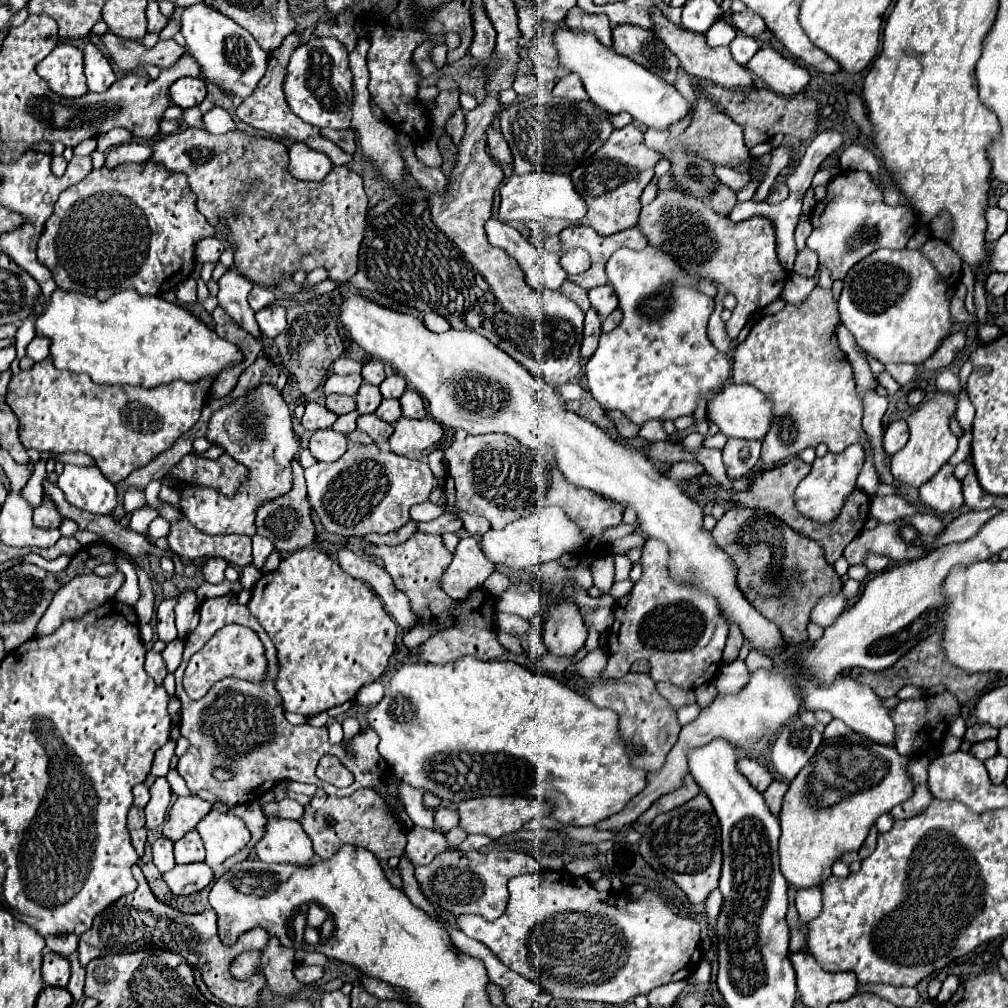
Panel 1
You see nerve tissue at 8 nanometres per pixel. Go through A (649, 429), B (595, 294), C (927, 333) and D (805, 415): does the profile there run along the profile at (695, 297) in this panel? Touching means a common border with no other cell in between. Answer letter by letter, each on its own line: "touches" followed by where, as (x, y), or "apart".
A: touches (651, 419)
B: touches (615, 294)
C: apart
D: touches (730, 371)

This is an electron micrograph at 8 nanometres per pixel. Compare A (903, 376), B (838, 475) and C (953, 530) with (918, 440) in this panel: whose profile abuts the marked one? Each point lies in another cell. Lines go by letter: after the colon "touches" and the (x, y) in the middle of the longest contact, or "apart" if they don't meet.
A: apart
B: apart
C: apart

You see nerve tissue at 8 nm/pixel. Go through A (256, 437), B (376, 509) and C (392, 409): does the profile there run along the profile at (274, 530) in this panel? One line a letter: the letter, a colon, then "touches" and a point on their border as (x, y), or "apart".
A: touches (275, 497)
B: touches (306, 490)
C: apart

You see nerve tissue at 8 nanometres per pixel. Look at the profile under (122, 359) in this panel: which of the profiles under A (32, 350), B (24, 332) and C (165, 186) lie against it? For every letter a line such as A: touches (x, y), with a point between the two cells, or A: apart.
A: touches (49, 338)
B: touches (35, 322)
C: touches (110, 296)

